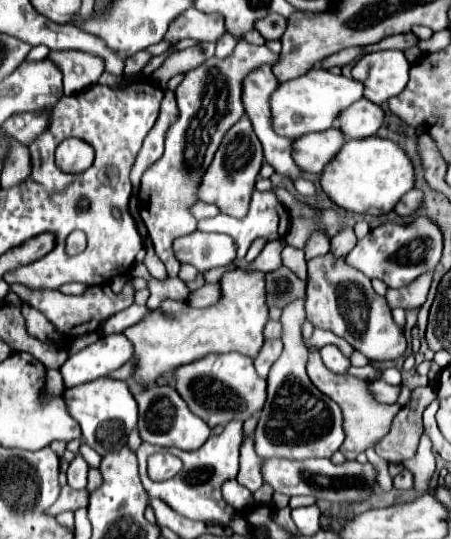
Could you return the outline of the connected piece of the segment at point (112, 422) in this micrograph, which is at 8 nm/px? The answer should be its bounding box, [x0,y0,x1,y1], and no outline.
[62,377,138,455]

